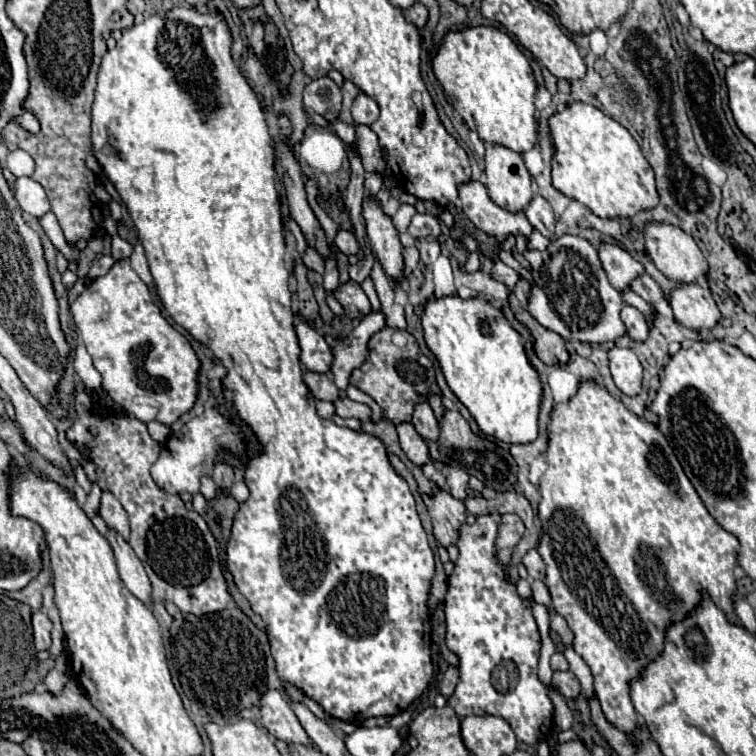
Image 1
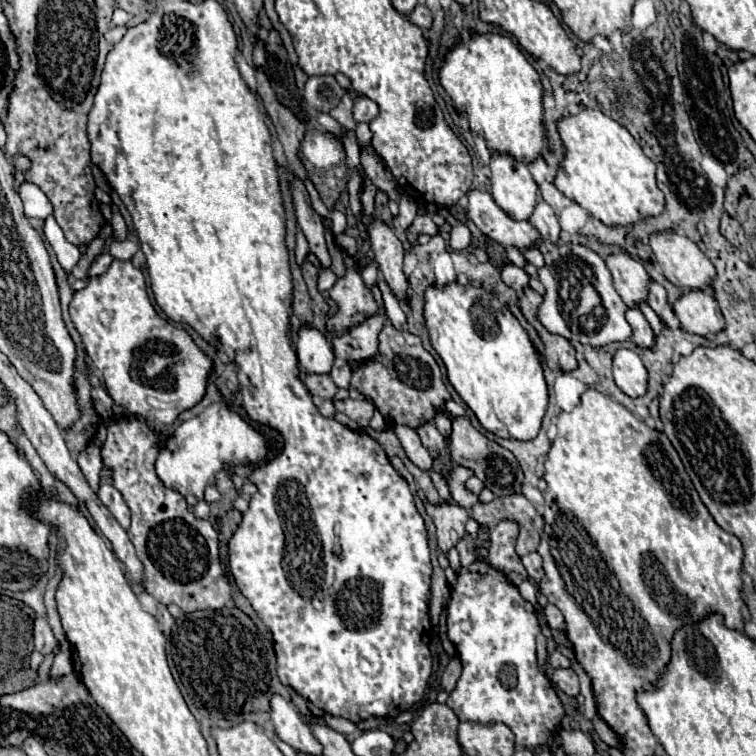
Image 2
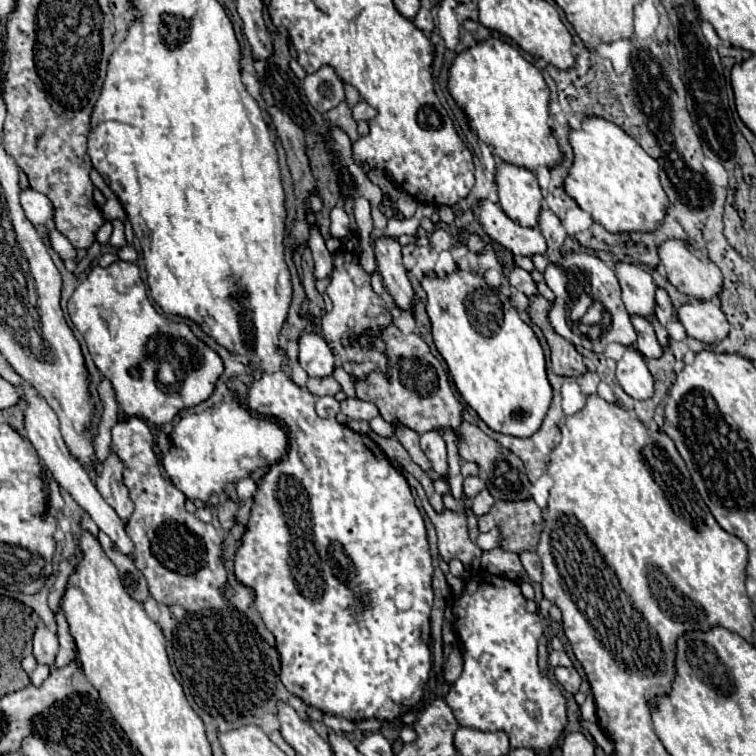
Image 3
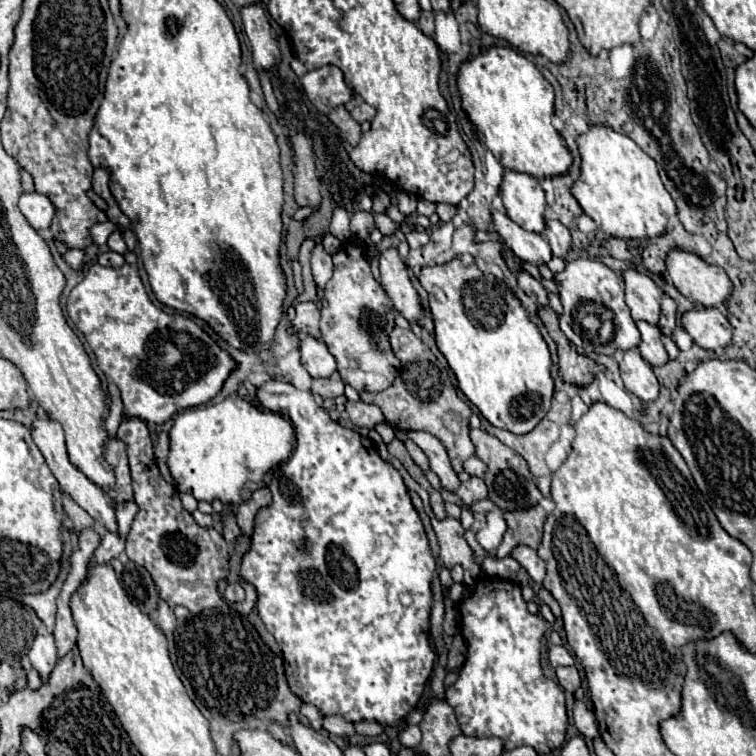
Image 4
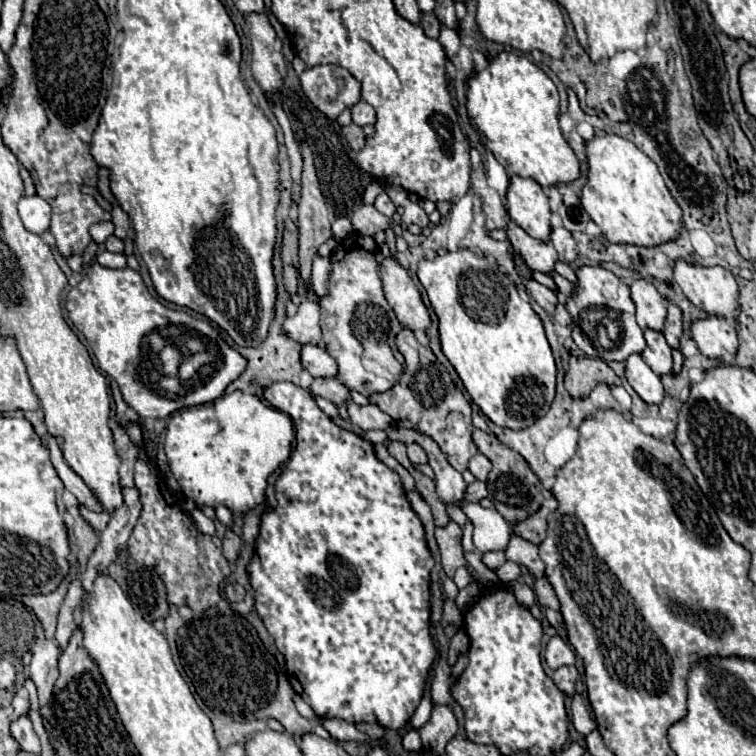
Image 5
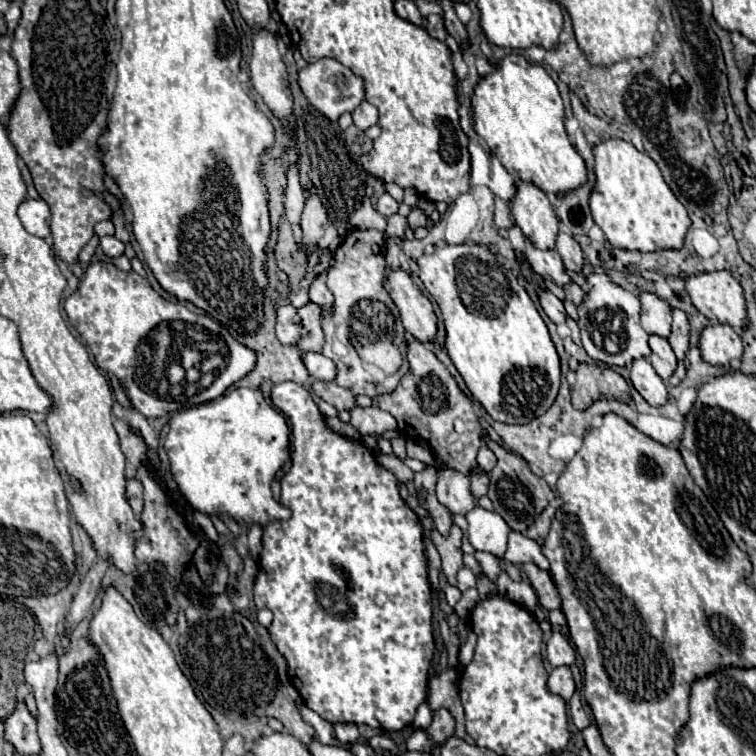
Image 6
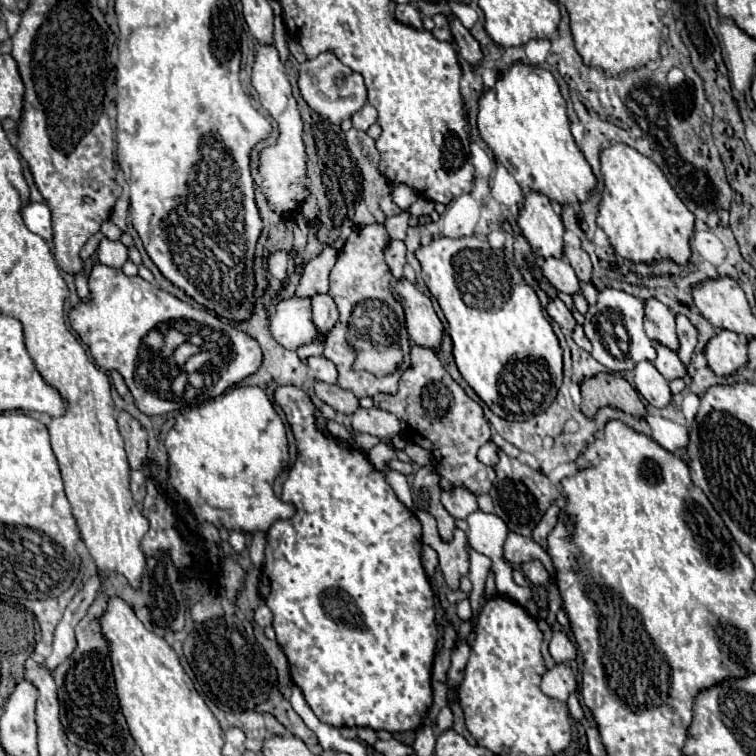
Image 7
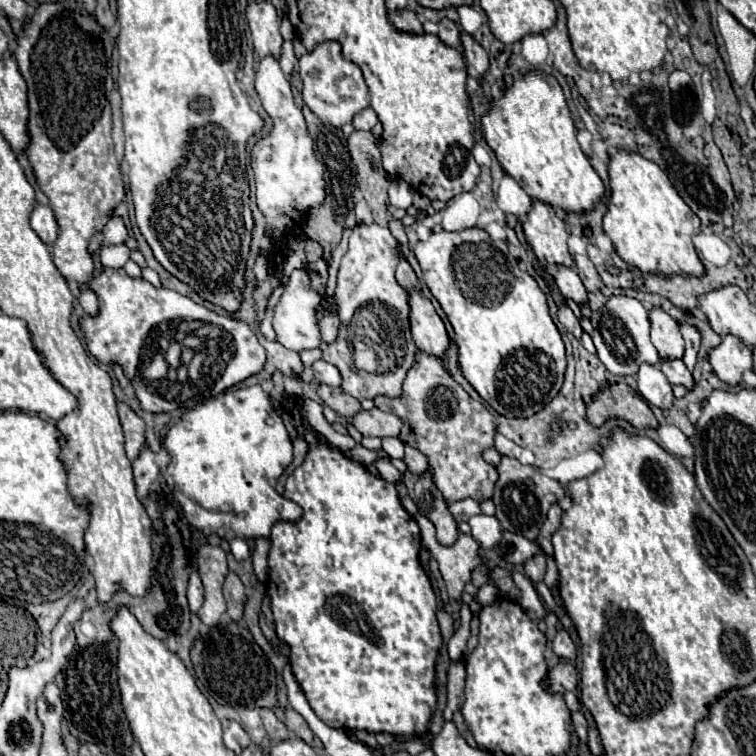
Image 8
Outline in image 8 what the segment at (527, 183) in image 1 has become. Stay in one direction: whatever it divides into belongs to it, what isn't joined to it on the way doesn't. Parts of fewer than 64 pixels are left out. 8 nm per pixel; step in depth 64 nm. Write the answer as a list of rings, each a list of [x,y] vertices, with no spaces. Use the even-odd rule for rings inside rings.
[[[534,200],[530,214],[522,222],[526,242],[532,246],[540,264],[546,268],[568,266],[574,268],[574,256],[568,250],[566,224],[556,216],[554,208],[546,202]]]

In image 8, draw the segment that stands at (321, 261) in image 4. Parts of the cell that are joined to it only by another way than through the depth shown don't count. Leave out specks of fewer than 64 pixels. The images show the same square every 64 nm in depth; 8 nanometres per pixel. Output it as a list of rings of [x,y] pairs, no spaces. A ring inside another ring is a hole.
[[[324,302],[324,308],[328,310],[328,314],[320,320],[320,332],[322,332],[322,340],[330,344],[330,342],[334,342],[336,336],[338,336],[340,320],[338,320],[338,316],[334,316],[334,314],[330,312],[330,304],[328,304],[328,302]]]

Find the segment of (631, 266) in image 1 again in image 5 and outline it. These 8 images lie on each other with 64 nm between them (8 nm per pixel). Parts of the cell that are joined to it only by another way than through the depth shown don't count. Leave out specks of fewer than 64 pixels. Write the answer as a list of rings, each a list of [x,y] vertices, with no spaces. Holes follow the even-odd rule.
[[[634,280],[630,286],[632,300],[636,304],[636,322],[642,330],[650,328],[656,332],[664,330],[666,322],[666,306],[668,300],[660,296],[660,292],[646,280]]]

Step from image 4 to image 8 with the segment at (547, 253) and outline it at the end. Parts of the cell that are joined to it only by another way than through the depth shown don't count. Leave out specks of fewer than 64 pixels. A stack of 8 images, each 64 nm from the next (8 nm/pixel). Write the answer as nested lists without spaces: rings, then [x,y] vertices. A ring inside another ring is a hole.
[[[558,266],[554,272],[554,280],[566,298],[572,298],[576,304],[588,304],[588,292],[586,292],[580,276],[572,268]]]

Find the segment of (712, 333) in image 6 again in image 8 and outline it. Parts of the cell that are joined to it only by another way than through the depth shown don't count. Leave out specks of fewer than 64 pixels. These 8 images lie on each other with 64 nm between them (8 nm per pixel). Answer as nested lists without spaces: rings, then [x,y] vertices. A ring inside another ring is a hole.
[[[730,334],[724,336],[722,344],[710,352],[708,360],[714,368],[714,374],[730,386],[738,386],[742,374],[752,370],[752,350]]]

